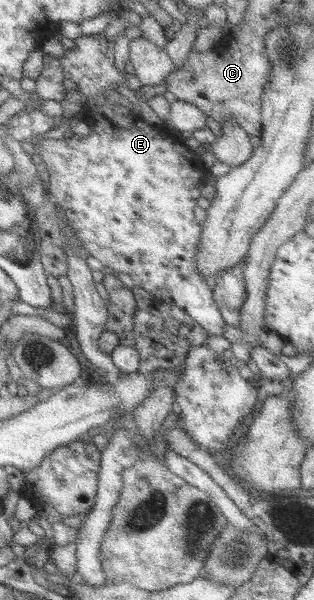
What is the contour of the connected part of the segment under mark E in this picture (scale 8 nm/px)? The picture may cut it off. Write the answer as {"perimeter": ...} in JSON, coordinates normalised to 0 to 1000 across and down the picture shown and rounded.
{"perimeter":[[[312,55],[261,58],[236,70],[239,83],[213,82],[185,98],[204,128],[245,142],[242,150],[293,178],[268,188],[287,220],[277,227],[232,223],[194,233],[124,233],[118,258],[153,288],[150,323],[172,342],[201,350],[264,417],[315,435],[341,453],[404,457],[430,478],[522,508],[567,512],[592,522],[650,548],[659,562],[704,560],[720,538],[675,500],[672,480],[634,460],[621,437],[640,378],[618,365],[615,347],[637,328],[634,308],[650,303],[656,287],[637,262],[599,252],[580,232],[551,227],[510,203],[468,207],[436,188],[382,193],[360,187],[363,175],[338,170],[331,152],[360,150],[366,142],[398,142],[398,123],[379,123],[360,110],[354,68]]]}

